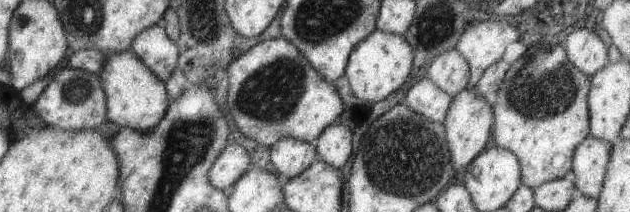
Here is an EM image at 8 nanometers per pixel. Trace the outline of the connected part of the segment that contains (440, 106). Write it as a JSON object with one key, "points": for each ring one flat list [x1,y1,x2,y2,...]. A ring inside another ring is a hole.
{"points":[[428,77,419,79,406,90,405,104,434,123,443,123,450,102,451,97,435,86]]}

